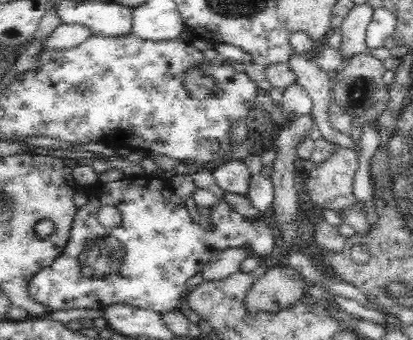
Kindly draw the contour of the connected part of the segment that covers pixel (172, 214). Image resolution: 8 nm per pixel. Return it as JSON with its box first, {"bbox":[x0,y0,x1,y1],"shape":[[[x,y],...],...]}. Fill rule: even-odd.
{"bbox":[28,171,275,314],"shape":[[[128,171],[122,179],[101,182],[100,180],[85,188],[88,199],[77,209],[72,222],[69,240],[64,252],[47,266],[39,271],[28,282],[28,295],[44,304],[51,310],[71,310],[71,308],[97,309],[107,305],[129,305],[137,308],[151,309],[159,314],[178,310],[181,299],[186,293],[187,280],[209,261],[213,254],[231,246],[245,248],[249,244],[253,251],[252,256],[268,260],[269,252],[275,246],[275,234],[265,222],[253,222],[239,216],[223,201],[223,210],[219,210],[221,224],[217,224],[215,232],[203,232],[197,224],[191,222],[189,210],[181,197],[170,188],[169,181],[158,179],[147,174]],[[105,205],[115,206],[121,212],[120,224],[111,228],[104,227],[97,219],[97,212]]]}

